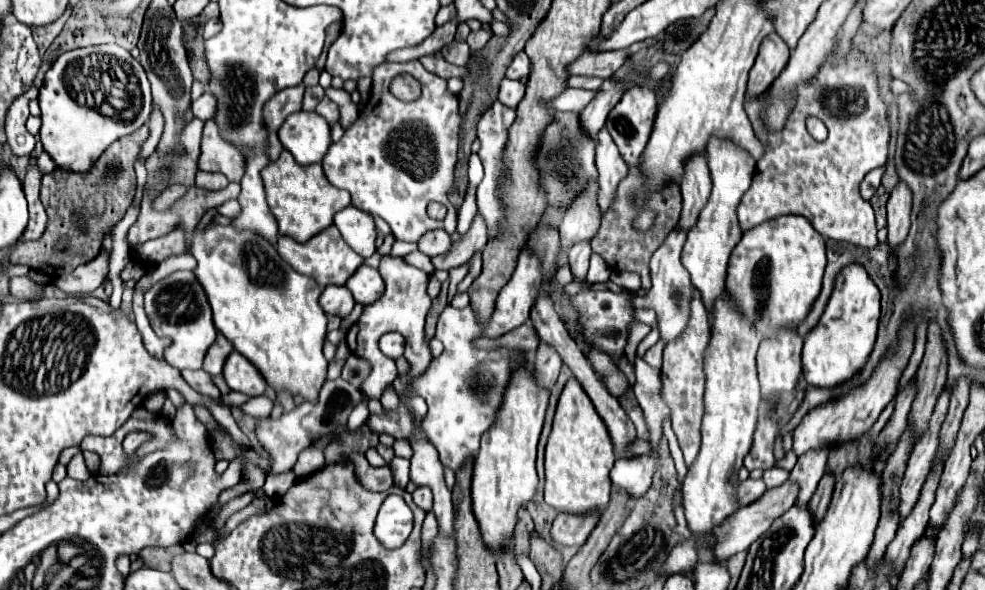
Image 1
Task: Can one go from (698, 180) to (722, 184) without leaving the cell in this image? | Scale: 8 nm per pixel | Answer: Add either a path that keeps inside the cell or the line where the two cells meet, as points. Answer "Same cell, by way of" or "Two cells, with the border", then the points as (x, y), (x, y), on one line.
Two cells, with the border (686, 232), (689, 232), (697, 224), (701, 211), (703, 211), (711, 196), (712, 179), (705, 155)

